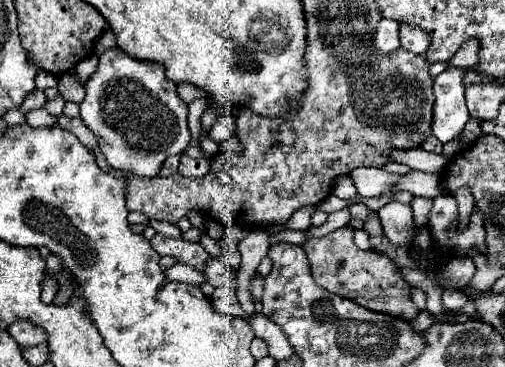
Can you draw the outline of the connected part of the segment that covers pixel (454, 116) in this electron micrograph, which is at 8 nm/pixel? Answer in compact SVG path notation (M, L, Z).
M452 67L434 79L436 103L432 131L434 137L442 143L456 139L470 117L464 103L464 75L466 69Z

